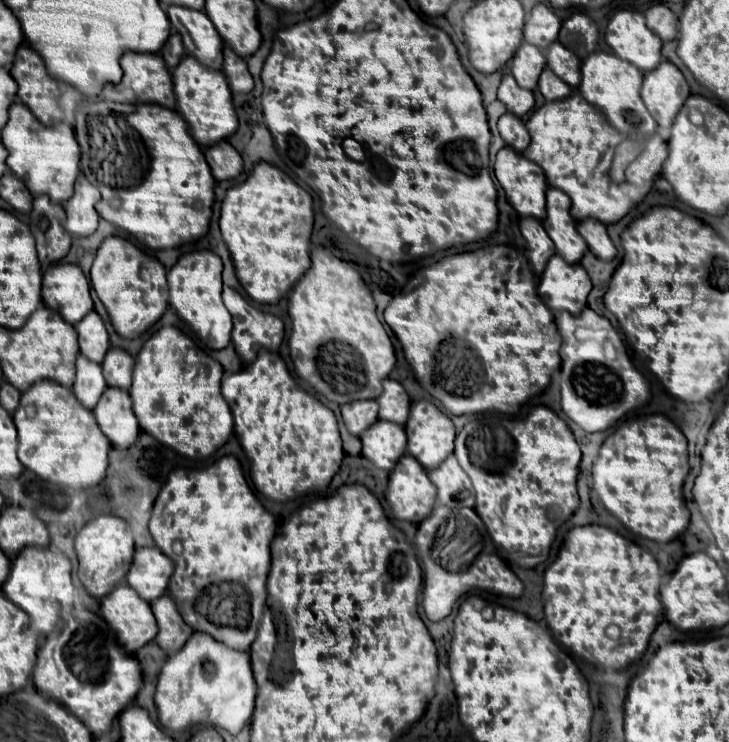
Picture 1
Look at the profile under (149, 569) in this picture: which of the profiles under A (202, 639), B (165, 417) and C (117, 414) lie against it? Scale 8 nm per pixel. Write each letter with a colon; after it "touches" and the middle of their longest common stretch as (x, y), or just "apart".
A: apart
B: apart
C: apart

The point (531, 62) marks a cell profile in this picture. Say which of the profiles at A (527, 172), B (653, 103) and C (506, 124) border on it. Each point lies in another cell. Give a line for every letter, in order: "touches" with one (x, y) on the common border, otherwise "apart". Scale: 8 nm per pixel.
A: apart
B: apart
C: apart

